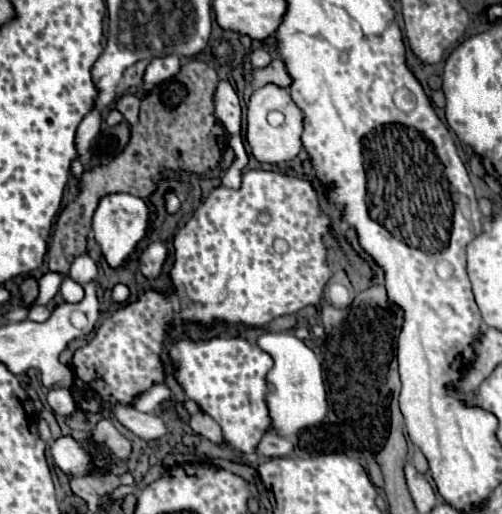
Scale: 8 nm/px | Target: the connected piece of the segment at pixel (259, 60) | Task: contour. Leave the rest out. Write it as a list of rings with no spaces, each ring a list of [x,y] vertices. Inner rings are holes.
[[[254,49],[250,53],[250,63],[252,67],[266,67],[266,63],[270,63],[270,55],[264,49]]]

